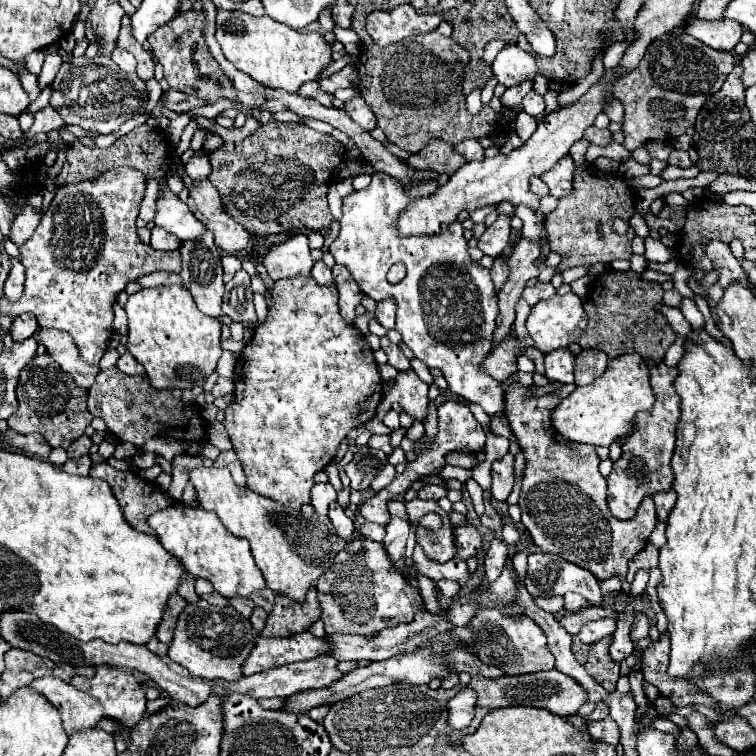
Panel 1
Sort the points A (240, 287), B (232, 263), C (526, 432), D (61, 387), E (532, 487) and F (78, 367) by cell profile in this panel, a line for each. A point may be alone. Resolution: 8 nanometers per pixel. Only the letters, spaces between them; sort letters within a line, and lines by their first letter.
A
B
C E
D
F

